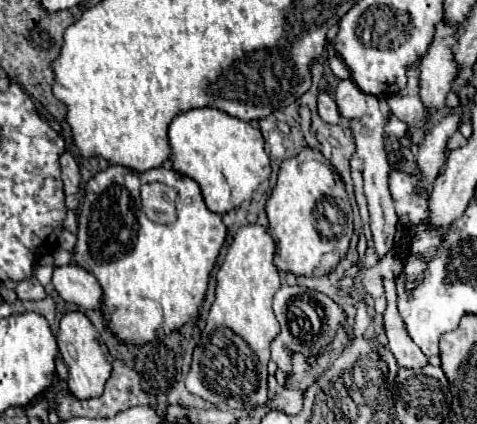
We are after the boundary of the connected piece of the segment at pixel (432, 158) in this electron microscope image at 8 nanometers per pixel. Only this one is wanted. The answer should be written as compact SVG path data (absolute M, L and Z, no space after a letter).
M450 115L444 117L434 129L430 129L424 137L424 141L418 145L418 171L420 171L420 193L424 197L428 197L430 189L432 189L432 181L436 179L436 175L440 173L440 167L446 163L446 141L448 137L458 131L460 125L460 117L458 115Z

